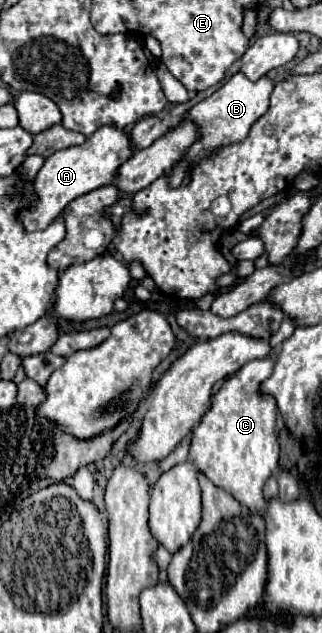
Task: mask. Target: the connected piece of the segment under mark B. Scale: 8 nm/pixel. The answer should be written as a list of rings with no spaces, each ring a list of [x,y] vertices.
[[[244,73],[232,75],[212,97],[200,101],[188,111],[188,119],[198,123],[200,127],[200,139],[184,153],[184,157],[170,169],[170,185],[180,187],[188,181],[188,167],[198,163],[202,157],[206,157],[210,151],[222,145],[230,145],[236,141],[242,141],[248,137],[250,127],[268,111],[270,107],[270,95],[274,89],[274,81],[270,77],[260,77],[258,81],[250,81]]]

